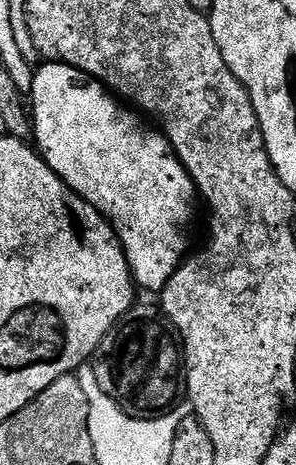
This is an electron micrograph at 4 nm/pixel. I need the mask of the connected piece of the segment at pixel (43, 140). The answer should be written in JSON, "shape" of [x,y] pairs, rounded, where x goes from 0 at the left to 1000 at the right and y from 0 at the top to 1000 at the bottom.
{"shape":[[[152,131],[135,138],[111,155],[111,191],[105,198],[105,254],[111,260],[111,299],[118,301],[122,323],[132,327],[155,355],[220,391],[220,400],[236,402],[250,415],[280,422],[287,430],[328,447],[358,471],[382,484],[395,501],[409,529],[422,533],[422,551],[436,563],[436,583],[449,591],[453,611],[490,626],[520,626],[541,630],[554,626],[564,604],[611,576],[611,568],[632,555],[632,542],[642,538],[639,514],[625,508],[625,495],[652,480],[652,434],[669,434],[672,413],[652,398],[652,383],[632,372],[632,363],[611,353],[611,340],[584,325],[571,301],[557,297],[541,280],[500,273],[459,237],[439,234],[405,211],[385,209],[368,189],[331,170],[311,170],[294,157],[253,148],[223,135],[182,135]]]}

